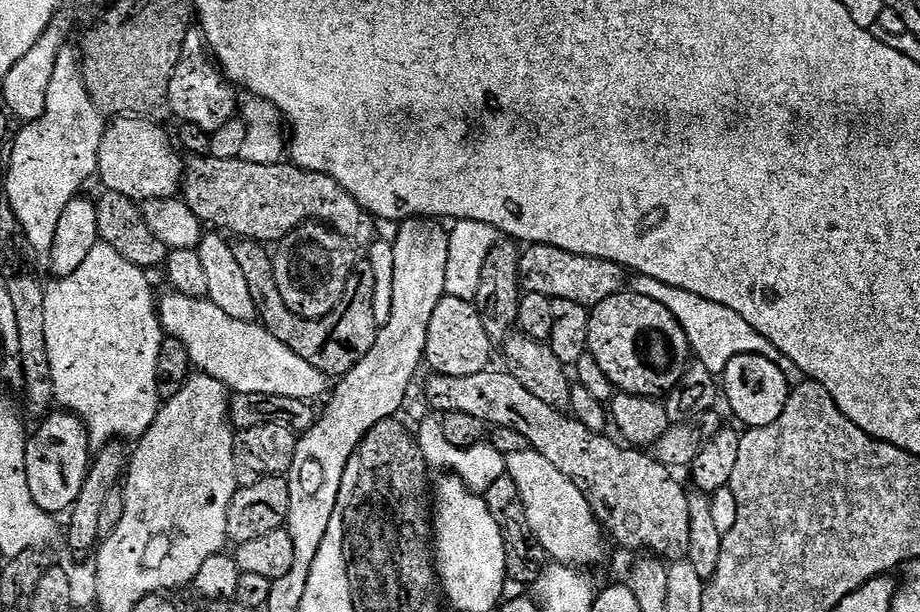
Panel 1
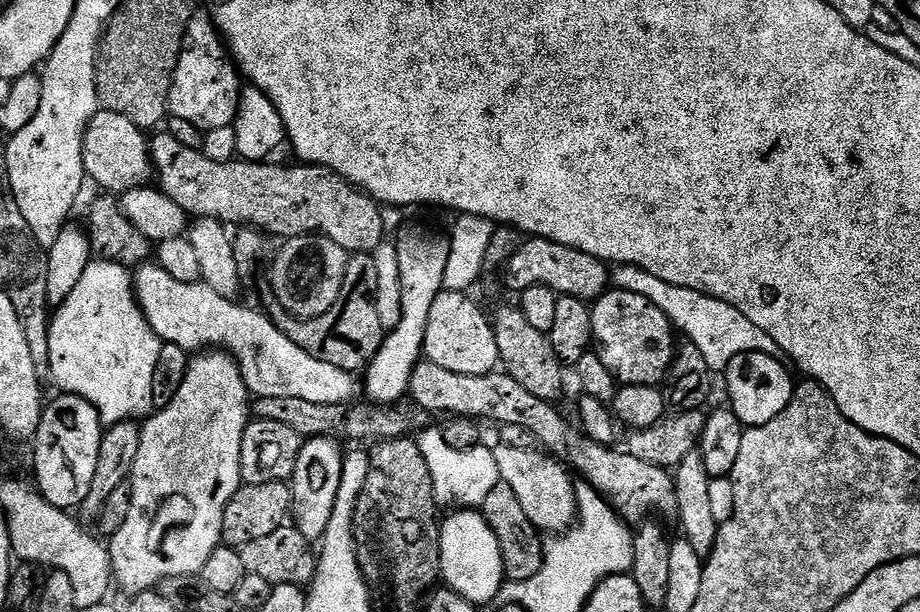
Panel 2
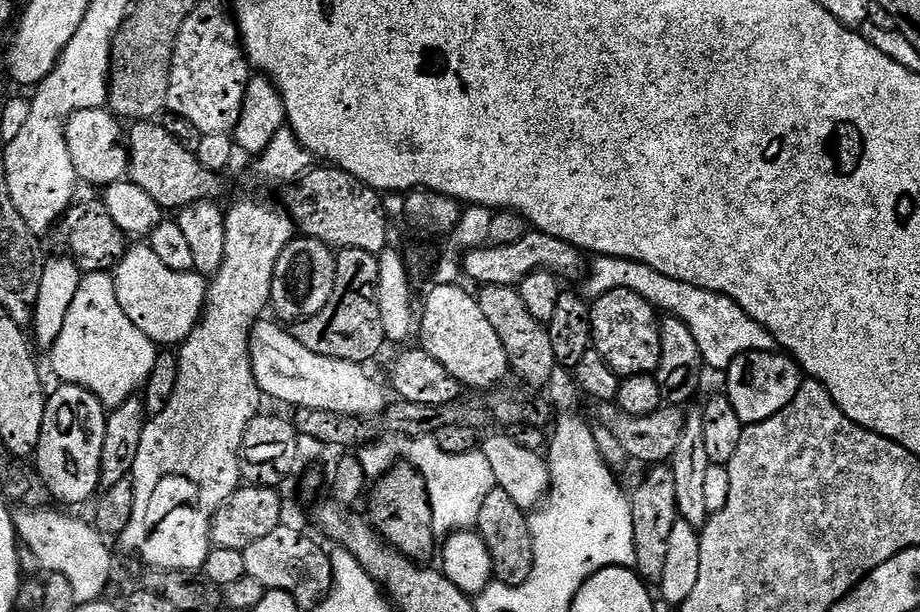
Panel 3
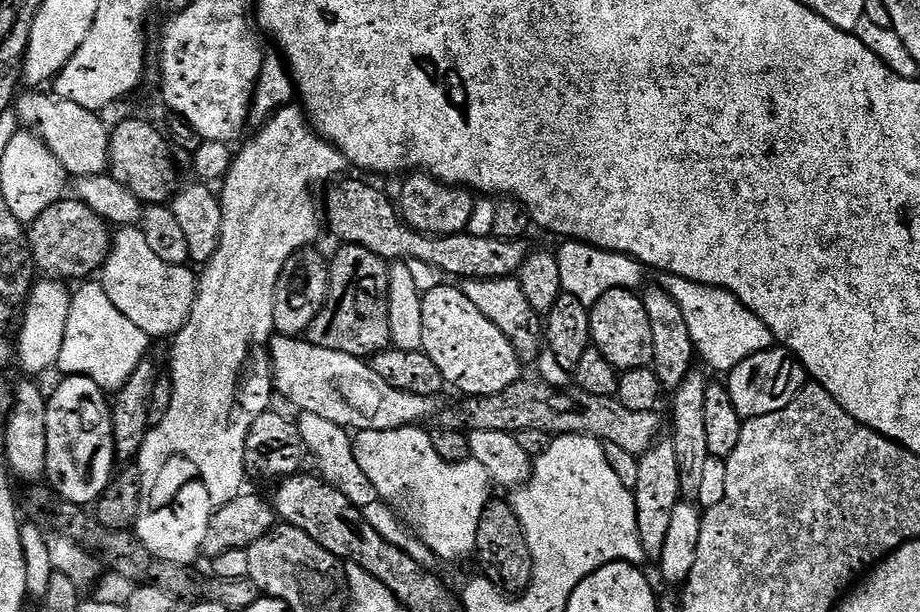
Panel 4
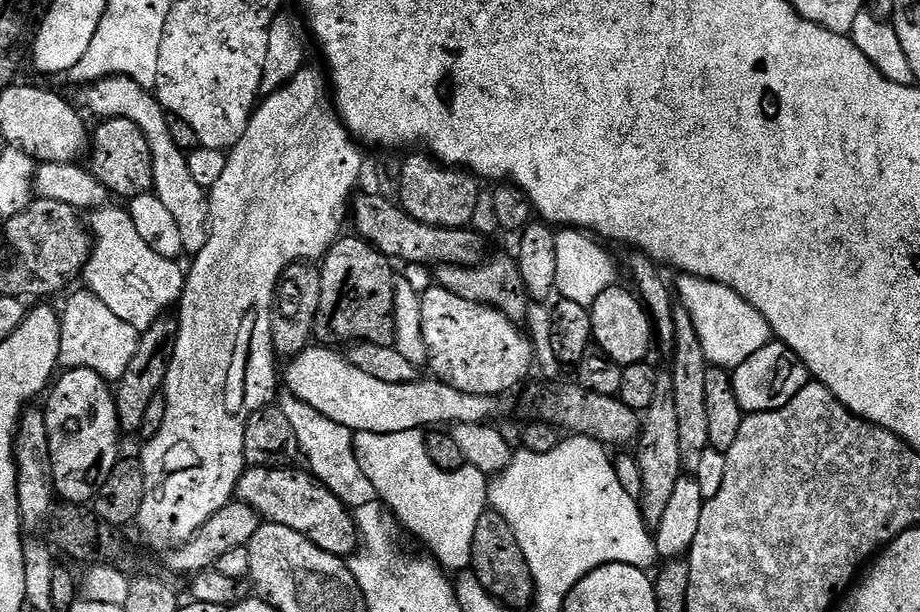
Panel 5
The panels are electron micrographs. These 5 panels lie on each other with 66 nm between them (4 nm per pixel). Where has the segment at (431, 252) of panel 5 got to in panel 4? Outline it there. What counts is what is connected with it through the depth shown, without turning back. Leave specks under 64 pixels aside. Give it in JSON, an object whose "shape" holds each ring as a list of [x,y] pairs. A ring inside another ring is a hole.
{"shape":[[[341,179],[327,189],[326,228],[340,239],[341,245],[357,244],[389,262],[429,264],[448,276],[457,276],[460,282],[515,277],[528,257],[530,248],[524,245],[523,239],[503,240],[494,235],[472,236],[467,231],[453,236],[422,234],[404,223],[397,205],[388,201],[386,193],[379,192],[374,185],[364,180],[348,179]]]}

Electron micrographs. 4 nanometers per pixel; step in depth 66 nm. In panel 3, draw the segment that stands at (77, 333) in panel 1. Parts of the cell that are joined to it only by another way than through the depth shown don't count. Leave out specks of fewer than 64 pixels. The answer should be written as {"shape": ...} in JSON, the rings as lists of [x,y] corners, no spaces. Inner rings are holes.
{"shape":[[[89,272],[81,279],[78,294],[74,294],[74,302],[66,313],[66,326],[62,326],[62,334],[58,334],[53,342],[50,355],[57,381],[88,388],[103,402],[105,409],[111,410],[143,389],[150,378],[150,370],[154,370],[157,351],[157,345],[152,343],[151,338],[142,334],[142,330],[126,318],[118,302],[115,279],[107,272]]]}

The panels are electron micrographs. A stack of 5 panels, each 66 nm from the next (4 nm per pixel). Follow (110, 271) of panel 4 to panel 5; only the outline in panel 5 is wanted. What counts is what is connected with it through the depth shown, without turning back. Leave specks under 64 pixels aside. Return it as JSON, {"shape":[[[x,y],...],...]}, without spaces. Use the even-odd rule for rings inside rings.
{"shape":[[[127,207],[97,208],[91,216],[92,257],[82,273],[83,283],[88,283],[85,284],[87,291],[102,298],[122,322],[130,322],[137,330],[149,328],[155,320],[179,305],[184,294],[185,269],[180,269],[177,261],[162,258],[162,254],[154,254],[154,250],[146,246]]]}

